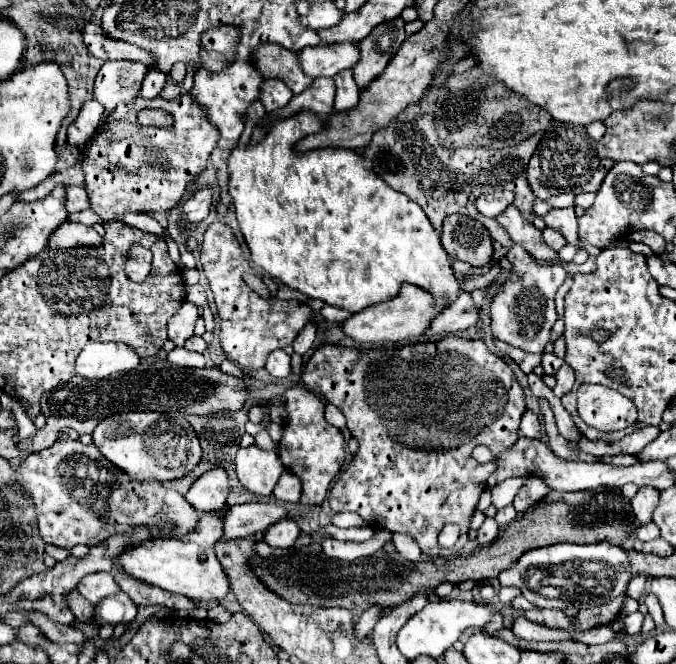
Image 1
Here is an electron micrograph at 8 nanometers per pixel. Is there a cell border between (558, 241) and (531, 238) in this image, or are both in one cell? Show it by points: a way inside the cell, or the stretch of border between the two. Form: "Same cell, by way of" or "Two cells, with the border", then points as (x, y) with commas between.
Two cells, with the border (541, 232), (542, 238), (544, 239), (544, 242), (546, 242), (547, 247), (551, 248), (552, 250), (555, 250), (558, 253)

